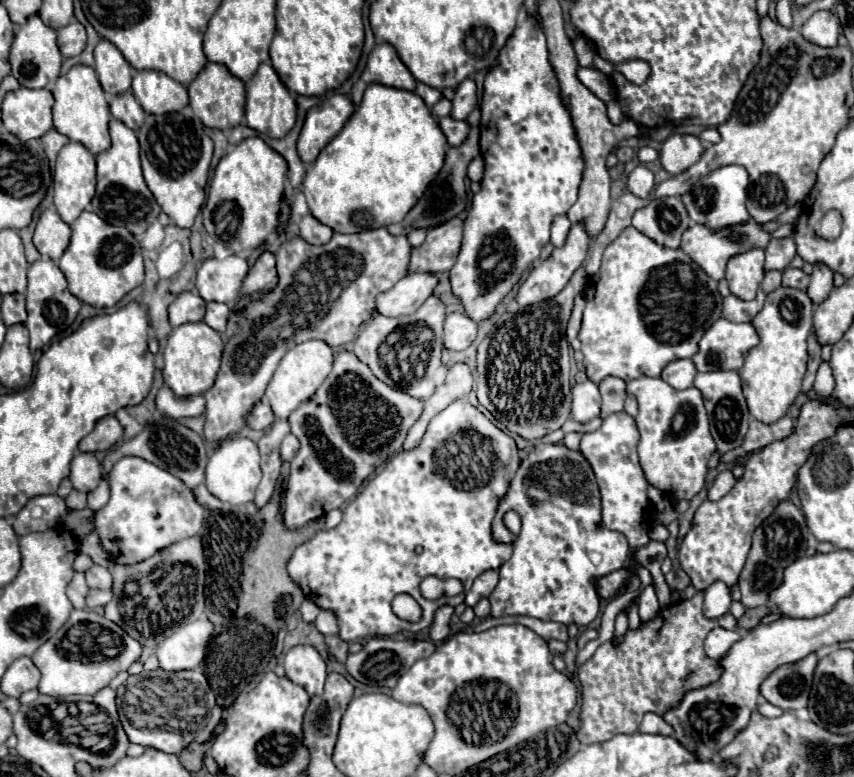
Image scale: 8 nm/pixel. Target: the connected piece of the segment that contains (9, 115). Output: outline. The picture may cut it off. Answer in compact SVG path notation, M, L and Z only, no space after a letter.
M18 88L8 92L2 102L2 122L8 132L20 140L32 140L44 136L52 128L52 104L50 90Z

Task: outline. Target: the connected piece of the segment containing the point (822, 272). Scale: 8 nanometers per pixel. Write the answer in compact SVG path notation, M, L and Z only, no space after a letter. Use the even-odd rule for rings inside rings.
M814 264L806 294L812 298L814 304L820 304L822 300L828 298L830 290L832 290L832 270L826 264Z

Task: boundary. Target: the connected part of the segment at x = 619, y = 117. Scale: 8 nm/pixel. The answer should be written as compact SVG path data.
M610 100L606 106L608 106L608 120L610 120L612 124L620 124L620 122L624 120L624 114L622 114L622 110L620 110L620 104L618 104L616 100Z

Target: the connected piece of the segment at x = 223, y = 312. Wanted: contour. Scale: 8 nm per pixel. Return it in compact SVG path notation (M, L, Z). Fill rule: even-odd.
M208 302L206 304L206 318L204 322L214 328L216 332L224 332L226 324L228 324L228 316L230 316L230 306L228 304L220 304L220 302Z

